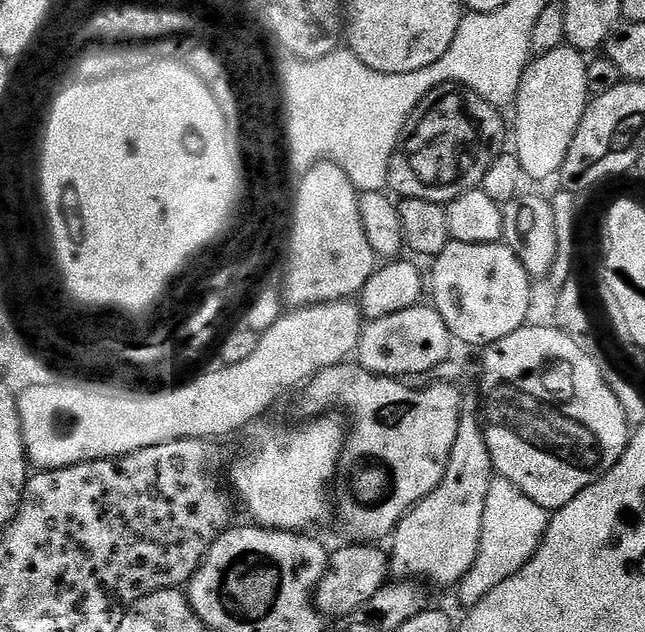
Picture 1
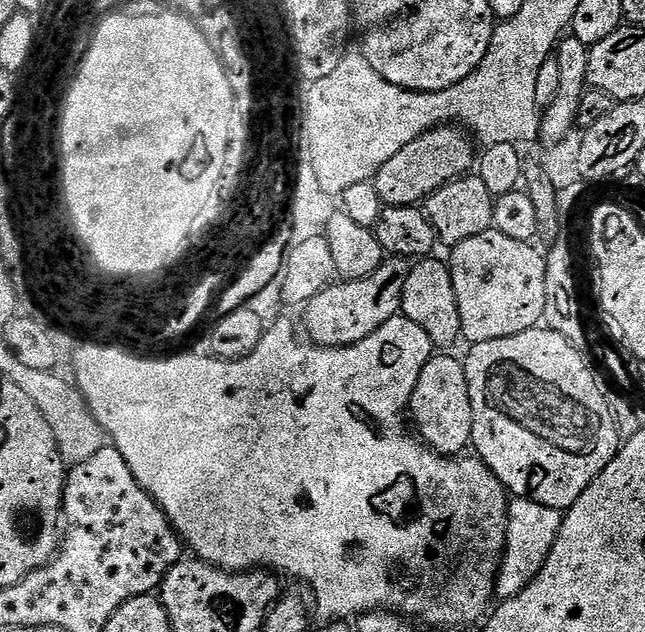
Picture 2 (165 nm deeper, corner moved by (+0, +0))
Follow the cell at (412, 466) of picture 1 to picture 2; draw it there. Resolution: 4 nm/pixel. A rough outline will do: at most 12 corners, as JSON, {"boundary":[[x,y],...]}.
{"boundary":[[433,354],[410,416],[445,458],[471,445],[464,365]]}

